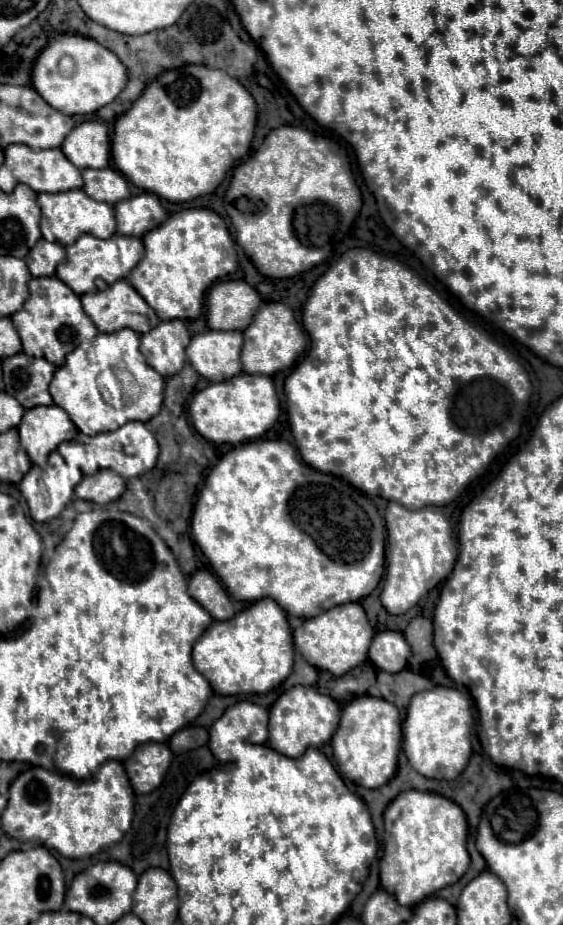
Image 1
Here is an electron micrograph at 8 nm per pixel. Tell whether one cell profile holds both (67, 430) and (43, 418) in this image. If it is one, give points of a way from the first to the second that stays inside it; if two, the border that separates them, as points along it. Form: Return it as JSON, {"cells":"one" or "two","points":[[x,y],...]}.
{"cells":"one","points":[[55,426]]}

